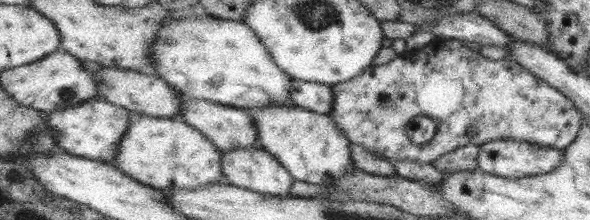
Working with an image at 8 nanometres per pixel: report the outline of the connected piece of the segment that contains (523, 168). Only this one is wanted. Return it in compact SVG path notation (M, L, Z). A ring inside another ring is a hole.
M512 139L486 142L481 147L479 169L510 179L547 174L560 167L565 158L559 148Z

